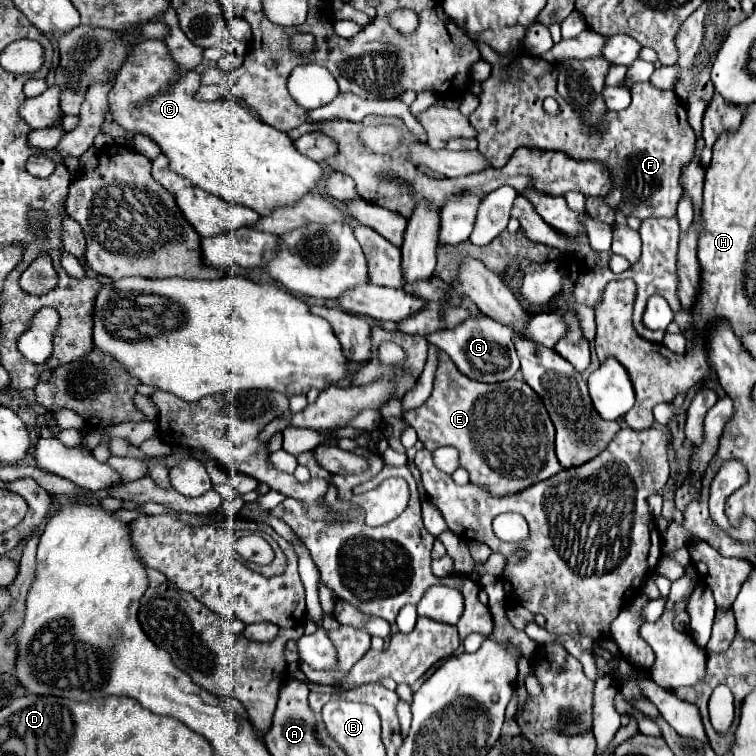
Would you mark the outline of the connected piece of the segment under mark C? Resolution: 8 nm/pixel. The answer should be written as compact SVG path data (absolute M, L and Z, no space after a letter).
M144 40L132 48L128 60L122 64L116 84L108 94L108 112L126 132L144 134L154 140L162 148L162 154L168 158L170 168L176 174L188 178L192 184L214 196L238 206L248 206L262 216L270 214L278 206L296 204L296 200L316 188L316 184L324 178L320 164L302 156L286 132L264 124L240 102L226 98L214 102L198 100L196 94L200 86L200 74L194 70L182 72L180 64L176 64L162 40Z

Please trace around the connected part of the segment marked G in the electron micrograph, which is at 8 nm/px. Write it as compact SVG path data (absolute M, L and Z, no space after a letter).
M480 314L476 318L464 320L464 324L458 324L456 328L450 328L450 330L446 328L446 330L428 334L426 339L430 344L444 350L464 376L478 382L504 382L504 380L510 380L520 366L512 344L512 334L514 334L512 328L504 324L496 324L492 318Z

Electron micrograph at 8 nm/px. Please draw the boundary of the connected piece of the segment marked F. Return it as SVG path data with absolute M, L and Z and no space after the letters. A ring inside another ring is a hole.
M478 44L478 48L482 58L492 64L492 76L482 82L480 106L472 112L470 124L476 130L478 150L494 168L504 168L514 150L520 146L560 150L574 160L604 164L612 182L610 192L604 196L604 202L610 208L640 220L676 218L676 206L682 198L680 172L694 156L694 132L688 120L682 118L686 116L684 104L680 104L674 92L660 90L650 82L634 84L632 104L626 110L608 112L606 130L594 136L578 120L572 106L558 94L559 69L556 64L530 54L500 56L486 44ZM546 96L556 98L560 104L558 114L552 116L542 108L542 100Z

